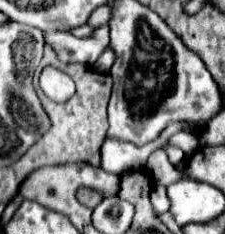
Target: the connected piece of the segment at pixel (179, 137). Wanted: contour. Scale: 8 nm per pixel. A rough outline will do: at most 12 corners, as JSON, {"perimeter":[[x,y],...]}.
{"perimeter":[[177,133],[163,145],[177,145],[181,149],[197,149],[197,137]]}

